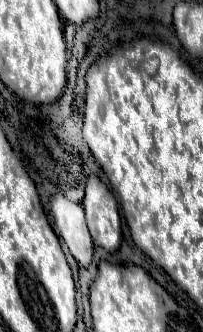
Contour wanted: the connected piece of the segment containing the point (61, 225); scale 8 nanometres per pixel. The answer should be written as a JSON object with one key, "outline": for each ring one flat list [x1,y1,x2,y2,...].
{"outline":[[56,194,50,198,50,208,52,208,56,230,60,238,66,242,70,254,76,258,76,262,82,268,88,268,94,254,94,244,88,234,82,204,76,204,66,196]]}

